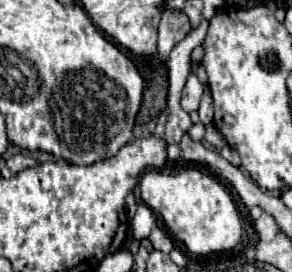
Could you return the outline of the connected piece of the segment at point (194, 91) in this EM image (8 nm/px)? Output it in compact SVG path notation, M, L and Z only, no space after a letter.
M190 73L190 75L188 75L188 81L186 81L186 87L184 87L184 93L182 93L182 101L180 101L180 103L182 103L182 109L188 111L188 113L196 111L198 105L200 105L202 91L204 91L204 87L202 87L202 83L198 81L196 73Z

